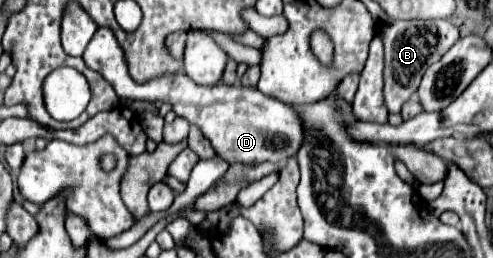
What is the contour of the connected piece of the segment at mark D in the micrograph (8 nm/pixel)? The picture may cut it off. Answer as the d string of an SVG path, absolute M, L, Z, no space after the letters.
M98 27L92 41L88 43L86 51L84 51L84 63L98 71L116 91L120 101L148 101L148 103L170 103L172 111L178 117L184 117L190 125L196 125L202 135L210 141L212 149L216 151L218 157L222 157L224 161L232 163L242 163L242 165L260 165L264 161L272 161L272 163L280 163L286 161L290 157L296 157L296 149L300 149L300 143L304 141L304 123L300 119L300 113L296 113L296 109L292 105L286 105L278 99L272 99L264 93L260 93L256 87L238 87L238 85L224 85L218 83L214 87L200 87L196 85L186 73L170 73L170 75L160 75L160 79L150 79L146 83L136 83L130 73L128 73L128 63L126 63L126 55L124 49L120 47L116 35L112 33L110 27Z

